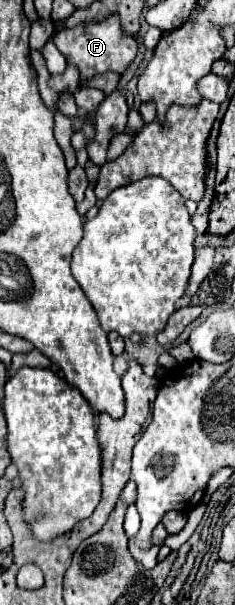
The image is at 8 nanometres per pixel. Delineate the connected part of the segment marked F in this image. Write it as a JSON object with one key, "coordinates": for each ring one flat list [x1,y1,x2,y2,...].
{"coordinates":[[108,17,102,23,94,23,86,27,66,29,62,33,56,33,52,41,64,53,68,63,74,63,80,69,80,81,84,77,92,77,96,73,106,73,106,71,124,73,130,61,136,57,136,39,124,37,118,17]]}

